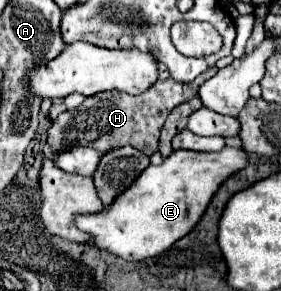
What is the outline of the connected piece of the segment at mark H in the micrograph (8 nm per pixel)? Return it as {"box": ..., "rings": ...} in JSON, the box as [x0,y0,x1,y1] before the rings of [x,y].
{"box":[48,66,218,156],"rings":[[[214,66],[206,72],[202,72],[192,82],[176,82],[174,78],[158,80],[150,90],[146,90],[138,96],[118,92],[118,90],[88,96],[78,108],[58,114],[58,118],[48,128],[48,142],[50,142],[50,146],[54,146],[54,150],[68,150],[70,146],[90,146],[102,154],[112,148],[110,142],[114,142],[114,148],[118,148],[122,144],[124,146],[132,144],[150,156],[152,152],[158,150],[160,130],[162,130],[168,114],[172,112],[172,108],[194,98],[198,94],[200,84],[204,84],[216,72],[218,72],[218,68]]]}

